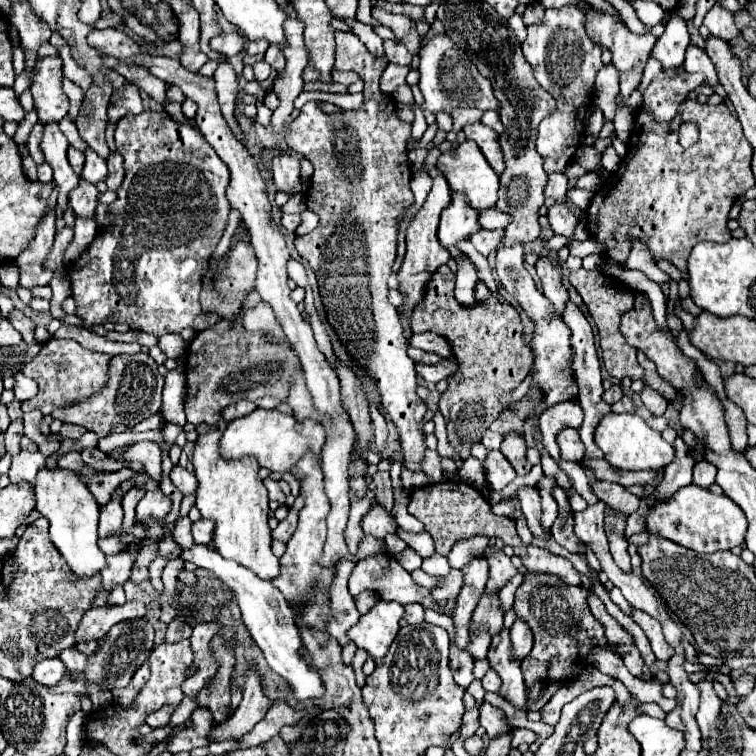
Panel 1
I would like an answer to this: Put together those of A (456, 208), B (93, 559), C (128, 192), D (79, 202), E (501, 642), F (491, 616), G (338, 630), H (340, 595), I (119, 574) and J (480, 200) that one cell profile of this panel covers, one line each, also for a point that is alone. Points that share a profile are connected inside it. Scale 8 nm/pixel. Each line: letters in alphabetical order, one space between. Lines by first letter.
A
B
C
D
E
F
G H
I
J

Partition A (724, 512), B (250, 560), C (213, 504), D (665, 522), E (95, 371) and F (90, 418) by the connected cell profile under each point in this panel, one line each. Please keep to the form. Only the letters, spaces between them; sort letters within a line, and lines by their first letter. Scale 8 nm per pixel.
A D
B C
E
F

